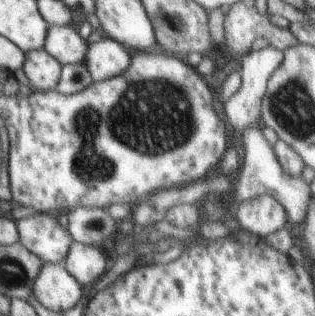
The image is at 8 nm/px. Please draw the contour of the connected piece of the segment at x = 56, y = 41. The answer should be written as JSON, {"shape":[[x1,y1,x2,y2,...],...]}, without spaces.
{"shape":[[68,25,50,26,43,49,63,66,83,63,88,45,86,40,79,36,79,31,69,28]]}

